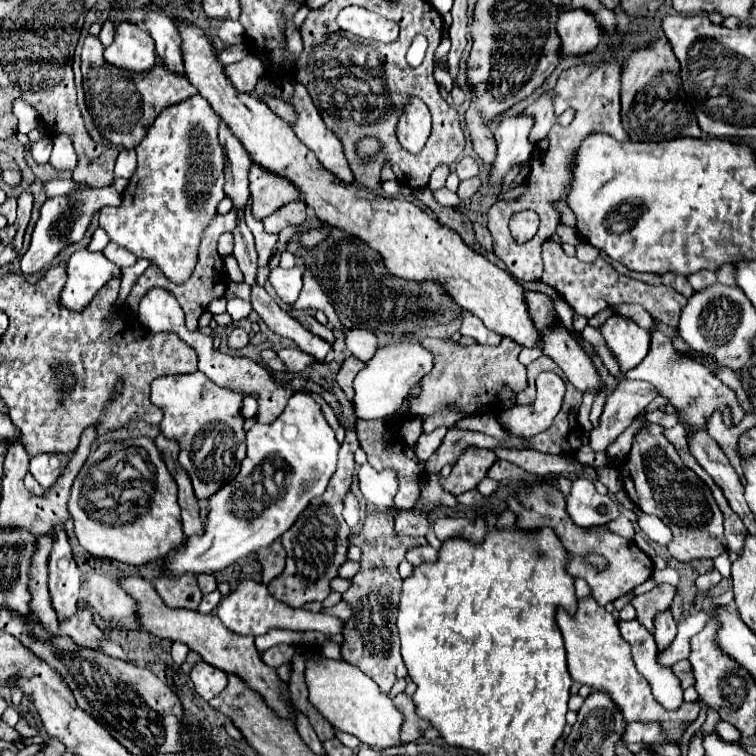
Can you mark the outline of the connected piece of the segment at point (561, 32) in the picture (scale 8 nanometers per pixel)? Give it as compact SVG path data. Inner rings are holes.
M574 9L558 17L556 31L560 37L560 57L584 57L600 43L600 27L590 13Z

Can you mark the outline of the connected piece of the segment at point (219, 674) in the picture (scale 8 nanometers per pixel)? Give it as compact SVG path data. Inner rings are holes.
M198 661L194 665L194 669L190 671L190 679L194 683L196 693L206 701L216 697L228 685L228 675L204 661Z

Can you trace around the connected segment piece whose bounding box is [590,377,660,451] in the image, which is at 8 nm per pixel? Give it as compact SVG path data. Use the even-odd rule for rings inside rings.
M620 379L620 385L606 397L600 425L590 433L590 447L594 451L606 451L658 395L660 393L644 381Z

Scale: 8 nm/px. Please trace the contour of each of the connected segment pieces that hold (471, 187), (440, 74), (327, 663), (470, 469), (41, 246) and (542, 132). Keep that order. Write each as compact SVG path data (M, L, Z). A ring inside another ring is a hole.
M478 177L474 179L466 179L466 181L460 181L460 187L458 187L458 197L460 199L470 199L478 189L480 189L482 181Z
M435 63L433 75L437 83L440 86L444 87L450 94L454 84L452 77L449 75L448 71L445 70L443 67L439 66L437 63Z
M320 653L312 661L308 661L306 681L308 681L308 701L312 701L312 705L336 729L356 735L362 743L366 743L372 749L386 749L400 743L398 731L402 725L402 713L394 707L392 699L382 695L380 687L358 667L346 661L328 659L326 655Z
M468 449L452 467L448 479L440 479L444 489L450 489L454 495L462 495L474 489L494 465L496 455L490 449Z
M110 185L110 187L86 187L78 193L72 193L68 197L52 197L48 199L42 209L40 209L40 219L34 227L32 233L32 243L30 249L22 255L20 259L20 267L22 273L38 273L40 269L48 267L52 263L52 259L68 245L68 243L76 243L82 239L82 235L86 233L86 227L90 225L90 219L94 215L94 211L102 209L104 205L120 205L120 193Z
M544 93L536 101L532 101L532 99L522 101L522 103L530 103L526 109L522 109L522 113L532 115L532 119L534 119L532 133L530 133L530 139L528 139L528 141L532 141L532 145L536 145L540 139L544 139L548 135L550 127L555 123L564 120L564 126L568 126L574 118L575 111L572 108L566 110L561 116L554 115L554 109L552 109L552 103L550 103L548 97L550 95Z

